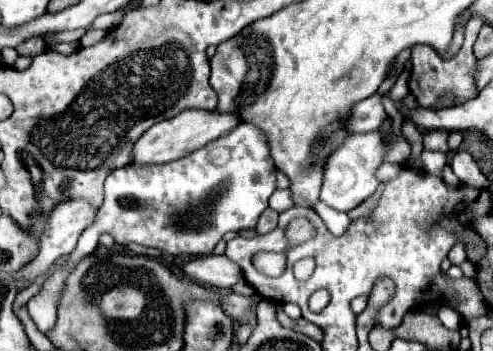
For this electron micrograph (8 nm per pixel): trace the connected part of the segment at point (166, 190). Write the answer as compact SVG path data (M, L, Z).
M240 123L230 135L222 135L222 139L214 139L206 147L166 165L126 165L116 169L104 181L104 203L96 211L94 223L82 231L66 263L26 303L30 319L44 335L54 329L58 299L70 271L78 261L92 255L102 233L112 235L120 245L138 243L170 255L204 255L212 253L224 233L254 229L260 213L268 207L270 195L276 191L274 171L266 139L252 123Z

